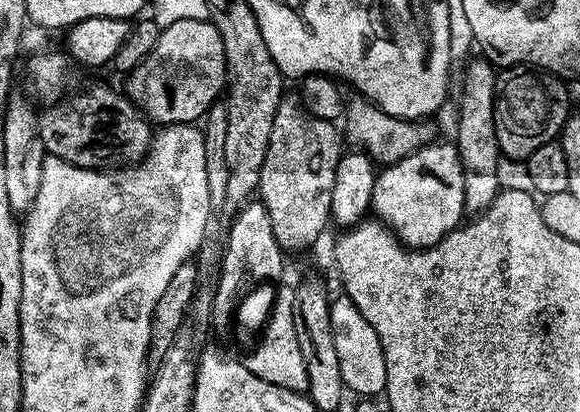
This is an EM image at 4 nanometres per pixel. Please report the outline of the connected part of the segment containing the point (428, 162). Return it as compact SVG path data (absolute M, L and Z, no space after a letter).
M430 143L398 162L381 167L374 182L371 211L375 219L410 248L434 246L460 227L466 216L460 155L455 143L440 143Z

